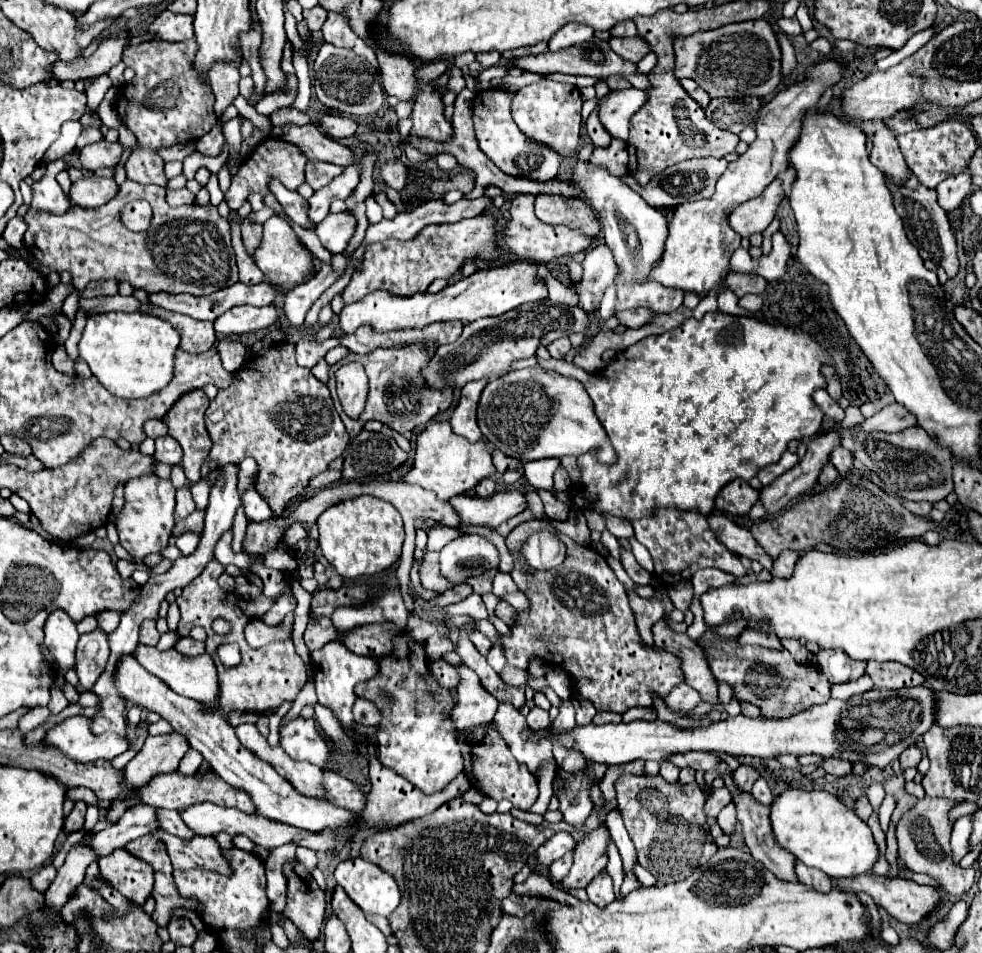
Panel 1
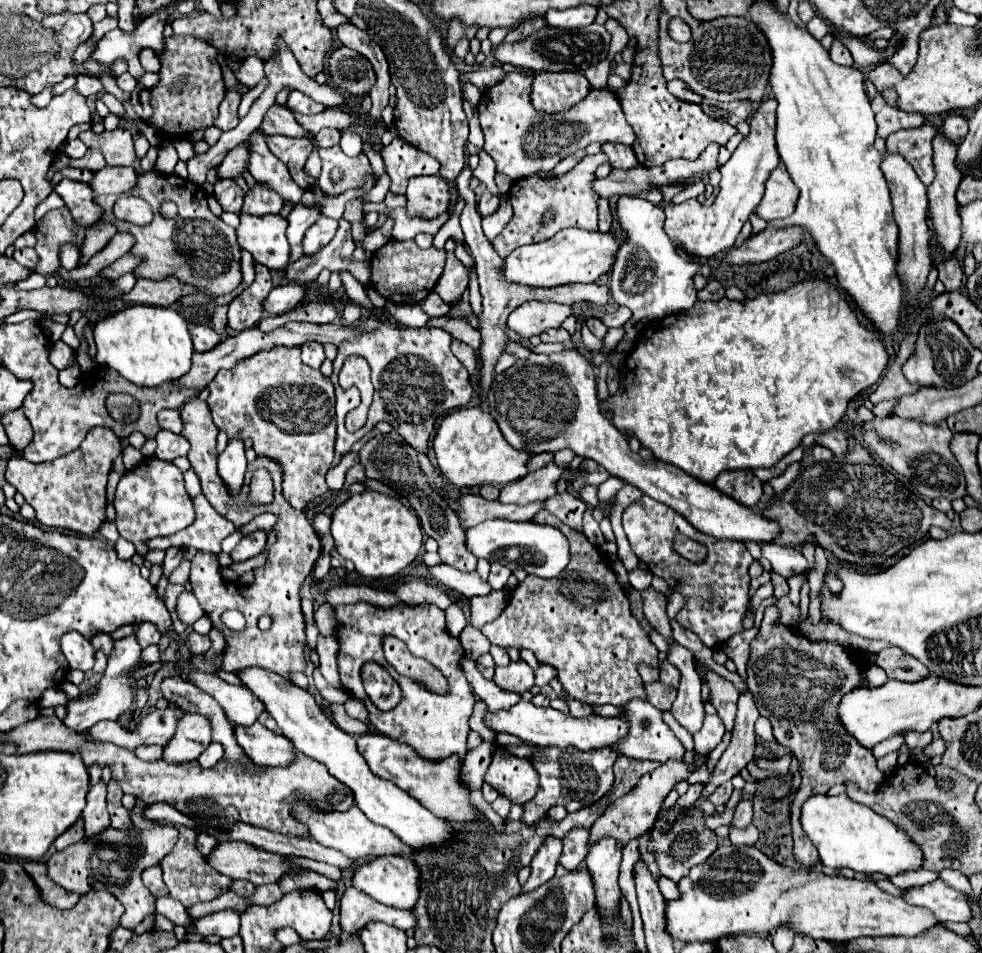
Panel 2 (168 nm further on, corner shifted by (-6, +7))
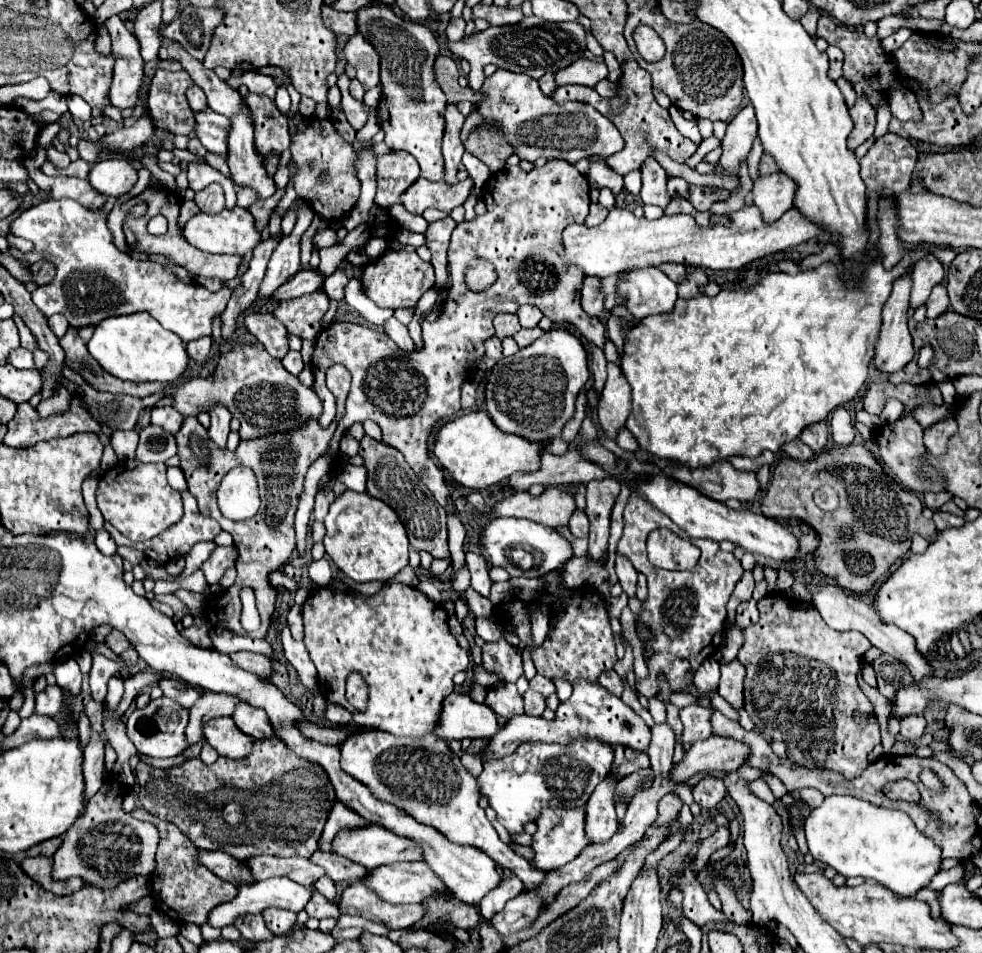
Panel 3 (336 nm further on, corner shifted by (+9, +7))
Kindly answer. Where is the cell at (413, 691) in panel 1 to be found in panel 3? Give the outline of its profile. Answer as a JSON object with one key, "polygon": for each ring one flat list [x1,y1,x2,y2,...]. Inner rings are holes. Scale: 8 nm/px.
{"polygon":[[389,584,389,586,383,586,383,590,375,596,355,596,355,594,345,594,345,592,339,592,331,586,323,586,323,588,315,588,311,592,311,596,305,600,303,604,303,624,305,624,305,646,309,650,309,656,311,660,315,662,317,666,317,672,319,672,319,692,325,696,325,700,333,702,333,704,339,704,343,708,347,708,351,714,353,714,353,722,359,726,359,728,365,728,365,730,383,730,383,732,389,732,389,734,395,734,395,736,411,736,411,738,421,738,421,736,429,736,435,732,439,720,441,720,441,704,445,700,445,696,449,696,455,688,453,684,453,676,457,672,461,672,463,668,469,668,469,654,467,650,463,650,457,640,451,636,449,632,449,626,447,626,447,612,441,608,441,604,435,604,431,602,427,596,423,596,419,590,411,588,411,586,405,586,405,584],[351,670,357,670,365,676,365,682,369,684,369,706,365,712,359,712,355,710,347,698,345,698,345,676,351,672]]}

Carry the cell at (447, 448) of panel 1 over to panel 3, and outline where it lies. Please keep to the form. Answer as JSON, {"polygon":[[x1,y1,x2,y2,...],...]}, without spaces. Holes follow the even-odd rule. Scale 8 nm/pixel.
{"polygon":[[473,410,455,420,445,422,433,440,433,454,449,476,471,490,481,490,505,482,515,472,533,472,539,468,539,444,521,440,495,428,483,410]]}

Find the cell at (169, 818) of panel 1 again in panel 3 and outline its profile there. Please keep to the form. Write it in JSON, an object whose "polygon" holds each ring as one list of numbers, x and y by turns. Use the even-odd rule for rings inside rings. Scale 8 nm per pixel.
{"polygon":[[199,850,199,862,203,866,207,866,213,874,217,874,219,878,223,878,223,880,227,880,231,884,239,886,239,882,243,882,243,884,251,882,249,870,239,860,235,860,233,856,229,856,227,852]]}

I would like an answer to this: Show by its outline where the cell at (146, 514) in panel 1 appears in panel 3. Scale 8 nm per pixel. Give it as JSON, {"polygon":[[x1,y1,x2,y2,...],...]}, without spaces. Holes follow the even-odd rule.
{"polygon":[[121,460,103,474,97,488,97,506,107,522,111,522,129,540,149,540,183,516,181,494,167,482,165,464,143,464,139,460]]}

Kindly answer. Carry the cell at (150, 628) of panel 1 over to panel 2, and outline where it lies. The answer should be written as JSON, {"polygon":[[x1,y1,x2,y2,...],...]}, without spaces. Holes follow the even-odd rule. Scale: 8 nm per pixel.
{"polygon":[[144,622,144,624,140,624,140,626,136,628,136,640,138,640,138,644,140,644,142,648,146,648,146,646,150,646,150,644,158,644,160,632,156,632,156,626,154,626,154,624]]}

